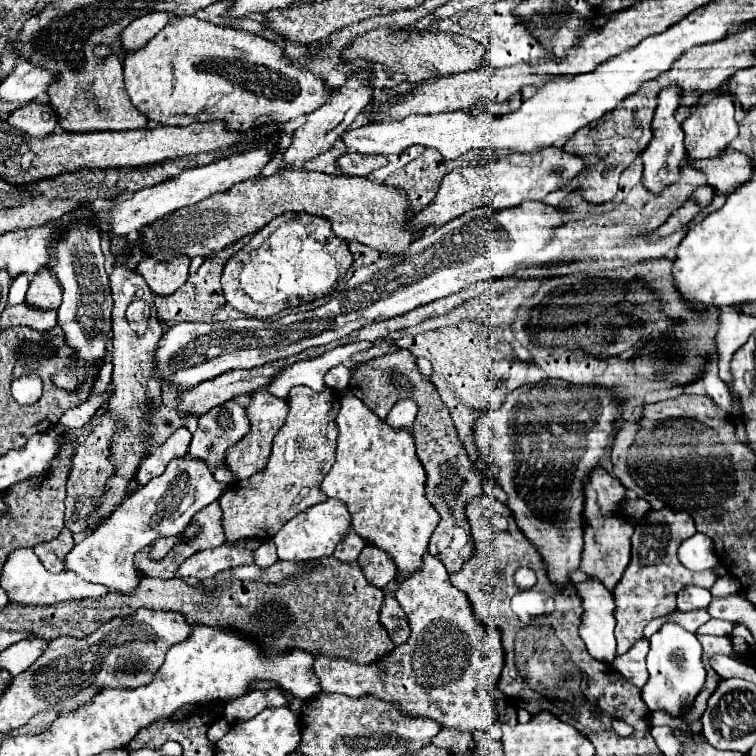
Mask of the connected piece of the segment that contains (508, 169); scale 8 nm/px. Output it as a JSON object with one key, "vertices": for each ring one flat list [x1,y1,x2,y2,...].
{"vertices":[[549,147,537,153,511,153,487,165,455,169,447,177,443,177,443,183,435,199,429,203,429,207,419,211,411,223,415,223,415,227,425,229,445,225,447,221,467,213,469,209,483,205,501,209,515,207,521,201,543,201,547,193,557,191,561,183,569,183,573,177,577,177,583,171,583,167,585,163,583,159,579,159,579,155,567,155,563,147]]}

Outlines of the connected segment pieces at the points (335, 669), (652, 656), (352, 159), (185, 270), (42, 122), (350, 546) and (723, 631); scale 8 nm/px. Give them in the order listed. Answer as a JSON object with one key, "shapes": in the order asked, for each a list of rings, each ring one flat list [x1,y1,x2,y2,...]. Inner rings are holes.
{"shapes":[[[425,555,423,567,401,583,401,587,395,591,395,599,399,601,409,619,411,635,407,643,397,645,387,657,377,659,369,665,359,665,347,657,327,657,325,653,317,653,313,667,321,683,321,691,343,693,347,697,375,695,385,703,397,705,399,711,407,717,435,719,437,723,441,723,441,727,455,729,461,733,485,731,489,725,497,723,499,713,495,707,497,701,493,697,493,691,503,669,503,647,499,631,491,625,481,625,473,619,467,595,449,583,447,569,433,555]],[[665,623,655,635,651,635,649,643,651,643,651,649,647,655,649,679,641,691,643,701,647,703,649,711,663,711,669,717,673,717,675,721,681,721,685,725,685,729,671,729,671,733,679,741,681,749,697,745,699,741,705,741,703,733,693,731,693,723,687,719,687,713,693,707,693,701,699,695,699,691,703,689,705,679,707,679,707,671,703,667,701,643,697,641,695,633,689,633,675,623]],[[347,153,341,155,337,161,343,169,343,173,357,175,357,177,367,177,371,171,385,167,387,159,383,155,359,155,359,153]],[[187,255,169,257,167,263,155,263,155,259,145,257,137,271,143,275,147,285,157,295,169,295,181,287,189,277,189,259]],[[31,101,31,103,25,103,23,107,15,109,5,121,11,127,21,129,31,137,43,137,43,135,53,133,55,125,57,125,57,115,49,105]],[[351,533,347,535,335,549,335,559,343,561,343,563,351,563,351,561,357,561,361,549,365,547,365,541,357,535,357,533]],[[709,619,705,625,701,625,697,629,697,635,703,635,703,633,711,633,711,635,729,635,733,631,731,623,729,621,719,621,719,619]]]}

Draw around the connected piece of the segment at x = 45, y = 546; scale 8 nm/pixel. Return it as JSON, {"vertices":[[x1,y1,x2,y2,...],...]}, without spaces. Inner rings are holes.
{"vertices":[[61,531,59,537,47,541,47,543,39,543,33,547,35,555,39,557,39,561,43,563,43,567,51,573,61,573,63,571,63,559,65,555,71,551,71,547,75,545,73,541,73,533,71,531]]}

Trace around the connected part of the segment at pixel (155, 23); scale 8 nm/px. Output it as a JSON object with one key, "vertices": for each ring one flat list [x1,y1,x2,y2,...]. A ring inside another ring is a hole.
{"vertices":[[151,13,145,17,135,19,123,33,121,33,121,43,123,43,123,51,131,51,131,49,139,49,143,47,149,39,153,39,169,21,169,15,163,13]]}

